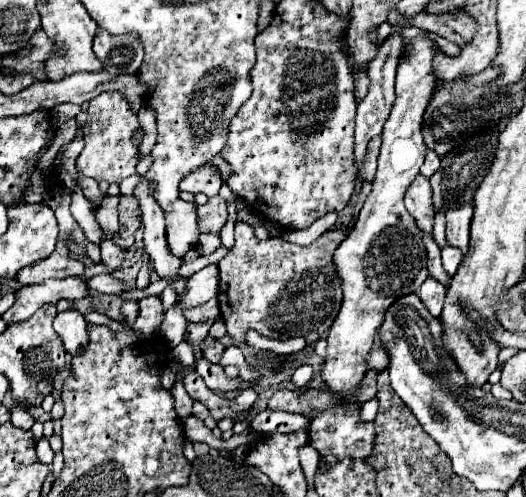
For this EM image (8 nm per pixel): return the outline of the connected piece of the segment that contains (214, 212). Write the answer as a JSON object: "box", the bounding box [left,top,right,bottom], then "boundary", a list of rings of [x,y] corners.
{"box":[197,195,227,233],"boundary":[[[217,195],[211,197],[205,205],[197,207],[197,225],[201,233],[221,233],[225,221],[227,221],[227,207],[225,201]]]}

